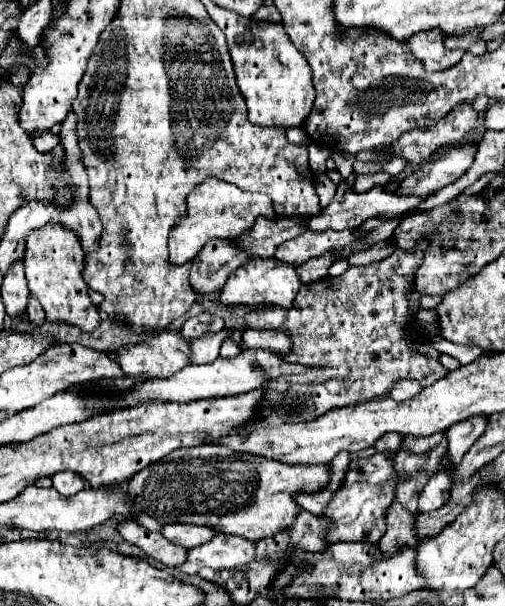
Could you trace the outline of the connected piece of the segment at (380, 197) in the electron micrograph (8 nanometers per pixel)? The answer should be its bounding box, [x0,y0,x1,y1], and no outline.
[309,172,427,230]

